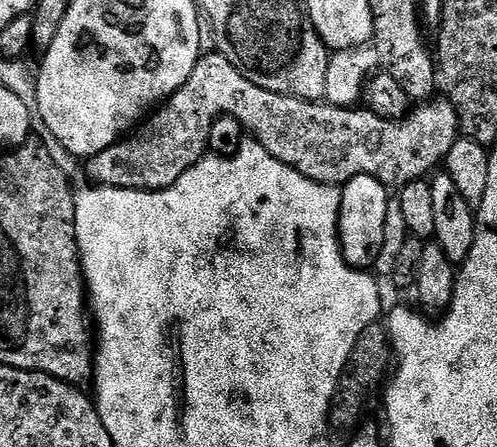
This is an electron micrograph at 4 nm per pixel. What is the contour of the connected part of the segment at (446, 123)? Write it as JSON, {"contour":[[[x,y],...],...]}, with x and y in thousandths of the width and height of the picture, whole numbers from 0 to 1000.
{"contour":[[[414,119],[400,130],[396,145],[390,148],[386,163],[378,172],[378,181],[370,181],[370,190],[364,199],[350,213],[344,213],[332,230],[324,233],[324,237],[320,237],[316,246],[312,246],[308,255],[284,277],[282,291],[276,298],[270,298],[280,298],[280,302],[264,300],[260,306],[247,309],[235,320],[227,320],[227,324],[217,333],[209,333],[197,347],[179,349],[175,365],[181,367],[175,369],[173,383],[185,398],[189,398],[187,407],[191,412],[207,418],[239,418],[241,423],[266,423],[268,427],[328,427],[330,423],[344,418],[354,405],[362,405],[362,396],[370,396],[370,387],[378,387],[378,378],[386,378],[386,369],[394,369],[414,345],[419,345],[423,338],[427,280],[447,257],[463,257],[467,264],[483,268],[497,295],[509,304],[517,320],[531,324],[531,333],[539,333],[539,342],[547,342],[547,351],[555,351],[555,360],[571,360],[571,369],[596,378],[596,387],[612,387],[612,396],[620,396],[628,405],[644,405],[662,418],[686,421],[700,405],[708,405],[716,396],[724,396],[726,391],[746,391],[769,407],[779,423],[805,423],[813,414],[821,414],[839,400],[857,400],[859,394],[875,380],[871,374],[877,371],[879,365],[881,371],[895,367],[901,340],[909,336],[909,324],[918,324],[918,315],[926,306],[926,277],[922,273],[918,244],[905,233],[903,221],[895,217],[881,219],[835,237],[815,266],[775,266],[757,253],[748,253],[742,244],[730,244],[720,235],[710,239],[678,239],[676,235],[668,235],[654,226],[598,221],[594,213],[557,213],[539,199],[523,199],[523,190],[499,181],[499,172],[491,172],[491,163],[481,150],[467,145],[467,136],[459,136],[459,128],[451,128],[437,119]]]}

